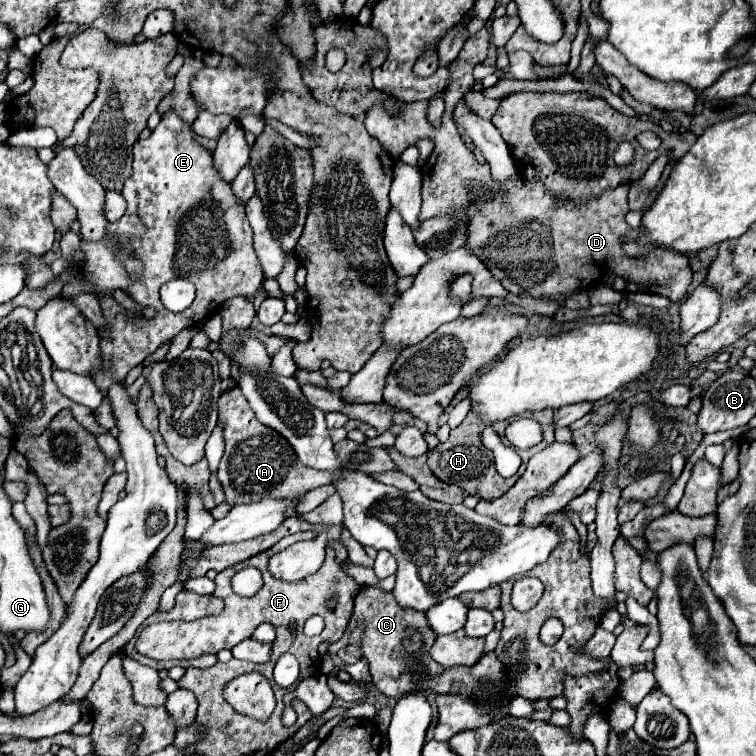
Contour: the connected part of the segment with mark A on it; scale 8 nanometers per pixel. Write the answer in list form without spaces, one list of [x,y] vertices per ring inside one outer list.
[[[240,388],[224,392],[218,400],[218,410],[220,410],[220,422],[224,424],[224,442],[226,442],[226,450],[218,466],[218,480],[224,488],[226,504],[230,506],[252,504],[266,498],[294,500],[294,496],[300,496],[308,490],[332,482],[330,472],[320,472],[302,466],[302,462],[294,456],[290,444],[278,432],[256,420]]]

